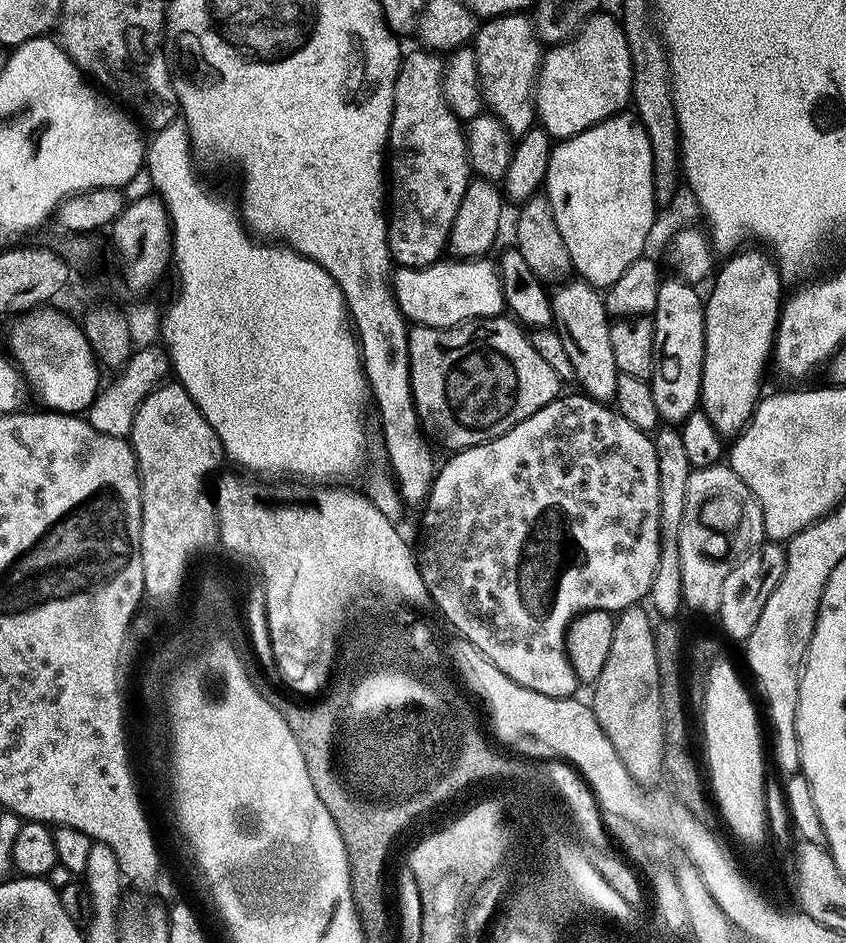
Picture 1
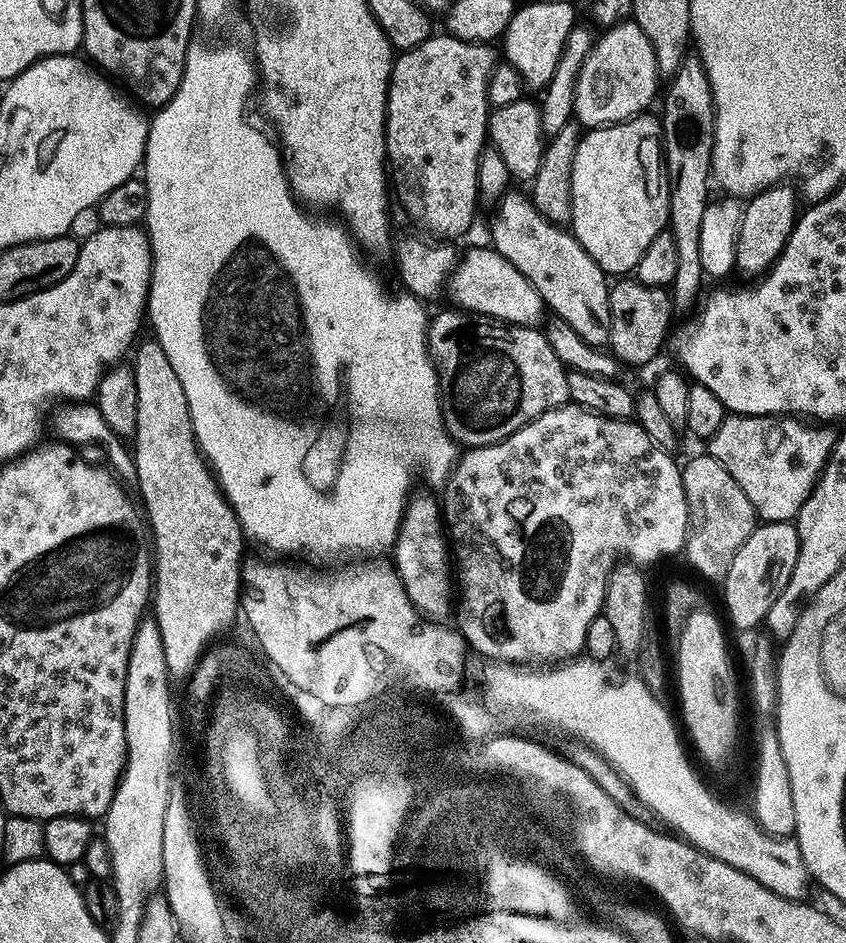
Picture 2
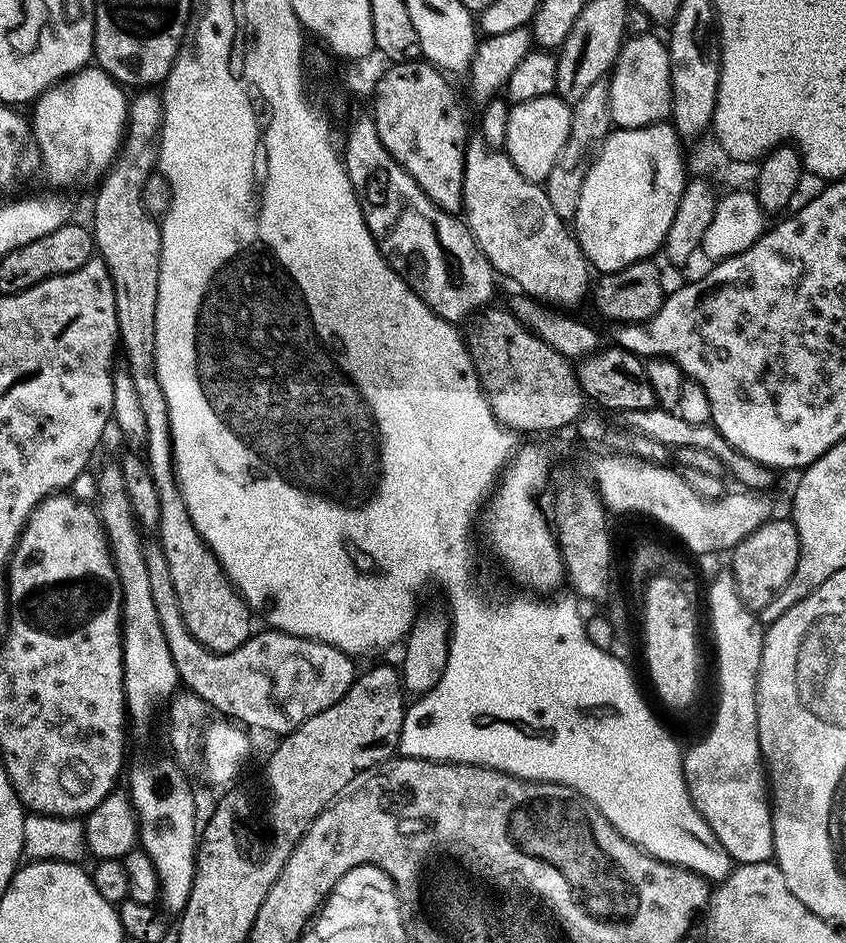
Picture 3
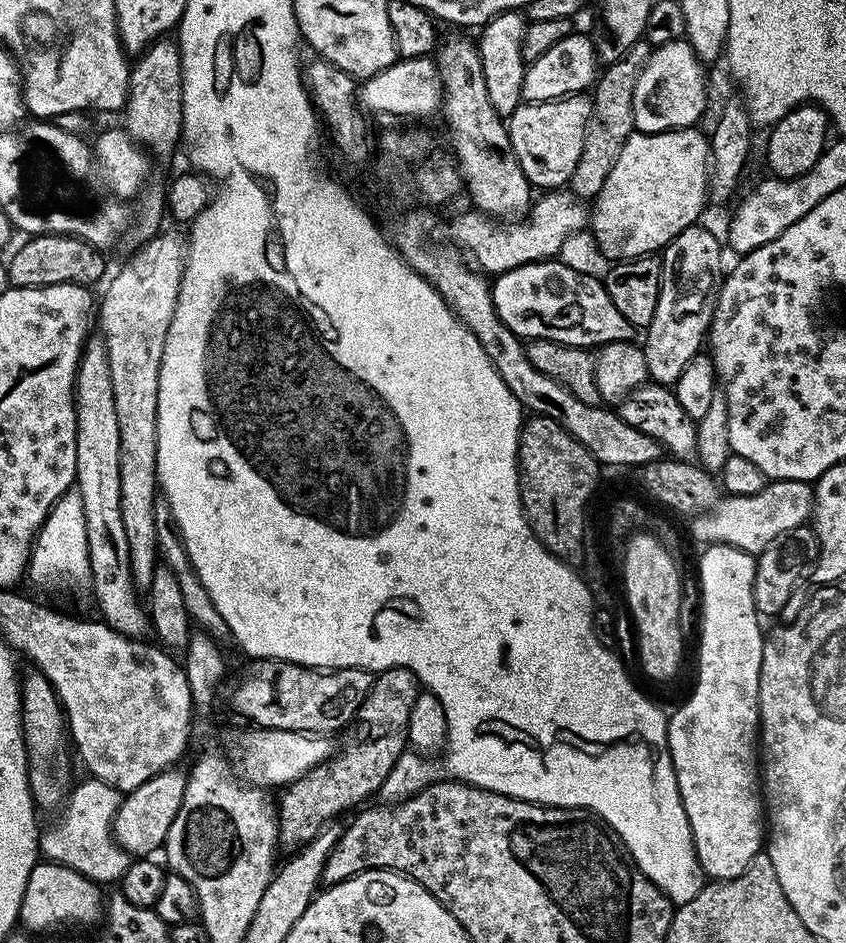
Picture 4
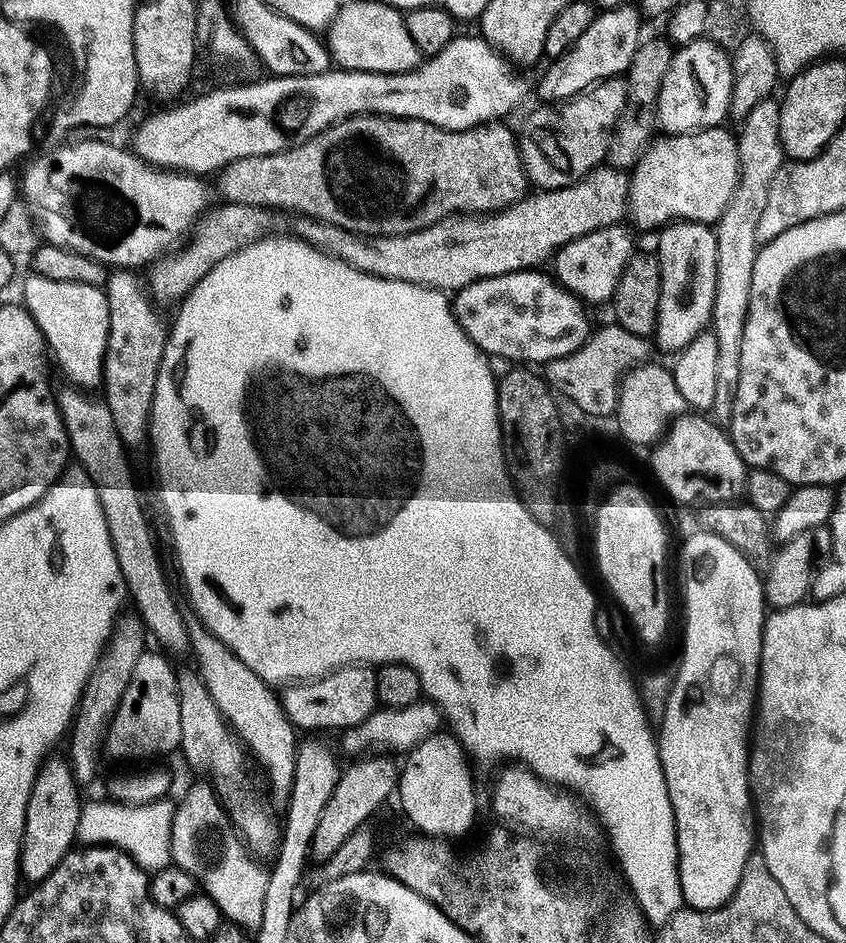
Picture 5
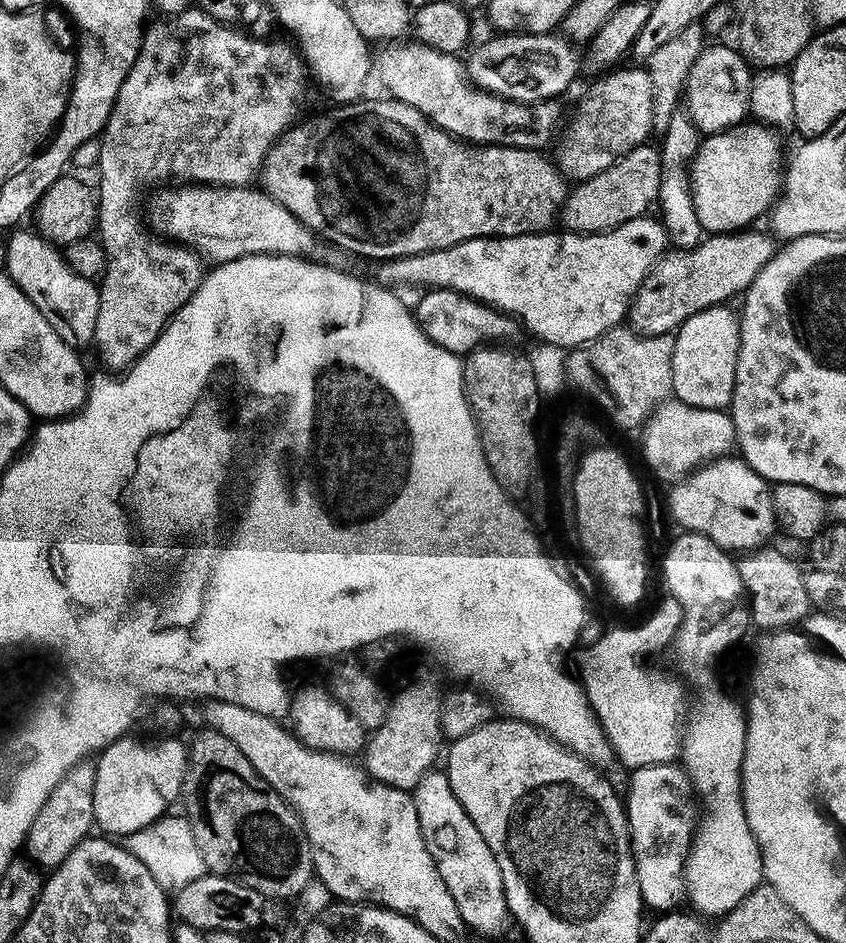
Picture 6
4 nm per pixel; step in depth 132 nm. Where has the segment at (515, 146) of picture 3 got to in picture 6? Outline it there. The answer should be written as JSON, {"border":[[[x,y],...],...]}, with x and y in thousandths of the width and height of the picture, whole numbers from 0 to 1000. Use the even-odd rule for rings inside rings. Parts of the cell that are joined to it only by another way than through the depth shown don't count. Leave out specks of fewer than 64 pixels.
{"border":[[[729,71],[727,74],[715,75],[710,85],[704,85],[696,91],[681,120],[673,127],[670,124],[655,153],[655,174],[668,188],[677,187],[677,192],[681,193],[696,191],[767,147],[771,137],[768,85],[760,71],[747,71],[752,72]]]}

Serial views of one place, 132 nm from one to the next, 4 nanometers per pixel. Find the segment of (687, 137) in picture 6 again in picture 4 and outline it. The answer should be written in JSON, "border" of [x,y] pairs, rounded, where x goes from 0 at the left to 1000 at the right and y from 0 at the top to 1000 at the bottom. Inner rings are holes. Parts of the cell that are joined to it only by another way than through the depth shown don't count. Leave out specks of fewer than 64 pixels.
{"border":[[[819,240],[803,246],[803,248],[800,248],[800,250],[783,264],[783,270],[780,271],[780,305],[778,323],[774,326],[773,337],[770,338],[770,341],[762,349],[761,355],[764,355],[764,358],[762,361],[759,361],[758,369],[760,371],[760,380],[764,381],[764,390],[767,402],[772,406],[780,407],[785,410],[796,410],[801,401],[805,400],[806,393],[809,393],[819,379],[826,376],[836,357],[837,347],[842,341],[843,330],[846,328],[848,312],[851,310],[851,302],[853,300],[853,287],[851,288],[851,259],[853,263],[853,255],[852,251],[850,255],[839,243],[827,241],[829,240]]]}

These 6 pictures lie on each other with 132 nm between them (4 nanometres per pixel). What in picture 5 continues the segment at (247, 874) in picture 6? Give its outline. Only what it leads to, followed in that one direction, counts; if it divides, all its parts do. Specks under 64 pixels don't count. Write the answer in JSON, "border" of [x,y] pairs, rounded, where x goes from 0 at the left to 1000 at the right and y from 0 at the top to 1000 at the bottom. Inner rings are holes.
{"border":[[[226,712],[207,718],[209,721],[206,736],[210,740],[210,757],[206,764],[207,767],[213,767],[213,797],[229,818],[242,819],[247,823],[245,826],[273,877],[281,883],[283,890],[291,896],[294,905],[303,910],[325,909],[331,902],[332,871],[322,862],[323,854],[318,845],[313,841],[312,845],[303,837],[303,827],[293,820],[296,802],[285,789],[283,780],[270,771],[258,749],[253,749],[253,740],[248,740],[248,732],[243,732],[241,720],[233,712]]]}

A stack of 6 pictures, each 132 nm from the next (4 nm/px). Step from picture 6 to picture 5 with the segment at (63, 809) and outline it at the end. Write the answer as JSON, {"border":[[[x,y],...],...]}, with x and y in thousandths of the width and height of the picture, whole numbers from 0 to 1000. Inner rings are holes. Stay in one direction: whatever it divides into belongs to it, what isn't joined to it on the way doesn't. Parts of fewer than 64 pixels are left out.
{"border":[[[161,651],[149,653],[132,667],[132,676],[123,684],[123,692],[118,696],[109,718],[104,720],[99,737],[95,739],[95,750],[90,752],[85,765],[83,773],[85,790],[82,791],[78,802],[83,807],[86,822],[96,832],[106,830],[113,823],[113,809],[118,806],[118,797],[121,802],[123,783],[132,766],[132,758],[141,753],[142,741],[144,736],[149,736],[149,727],[158,715],[158,706],[173,689],[170,683],[173,667],[169,659]]]}

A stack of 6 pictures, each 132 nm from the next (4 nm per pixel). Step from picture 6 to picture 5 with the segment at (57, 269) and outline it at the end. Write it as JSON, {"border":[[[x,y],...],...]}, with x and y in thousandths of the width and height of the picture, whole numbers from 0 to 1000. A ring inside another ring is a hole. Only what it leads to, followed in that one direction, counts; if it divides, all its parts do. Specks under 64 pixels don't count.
{"border":[[[34,291],[28,297],[26,322],[40,337],[59,378],[61,373],[67,388],[76,393],[76,399],[80,402],[77,404],[95,414],[117,413],[123,401],[123,375],[128,357],[128,317],[123,314],[122,304],[112,305],[87,299],[64,299],[64,295]]]}

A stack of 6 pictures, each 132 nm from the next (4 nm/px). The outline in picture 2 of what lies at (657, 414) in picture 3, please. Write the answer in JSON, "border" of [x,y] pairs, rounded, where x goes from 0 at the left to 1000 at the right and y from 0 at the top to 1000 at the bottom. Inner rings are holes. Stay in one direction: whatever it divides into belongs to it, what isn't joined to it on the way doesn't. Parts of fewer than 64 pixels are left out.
{"border":[[[861,439],[848,458],[835,467],[835,473],[836,483],[863,498],[863,507],[877,515],[895,548],[903,554],[940,552],[946,538],[969,508],[968,501],[941,501],[941,454],[936,454],[936,443]],[[922,526],[927,530],[936,529],[936,536],[933,539],[917,539],[922,534]]]}

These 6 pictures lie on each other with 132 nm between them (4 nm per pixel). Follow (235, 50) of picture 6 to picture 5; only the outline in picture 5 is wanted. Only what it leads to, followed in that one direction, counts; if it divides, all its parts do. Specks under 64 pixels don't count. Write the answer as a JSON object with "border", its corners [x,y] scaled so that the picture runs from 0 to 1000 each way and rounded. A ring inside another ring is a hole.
{"border":[[[137,286],[122,302],[128,317],[128,357],[123,375],[121,424],[134,440],[135,452],[145,472],[161,475],[177,462],[180,422],[199,362],[200,345],[184,332],[186,326],[177,317],[171,302],[160,287]]]}

